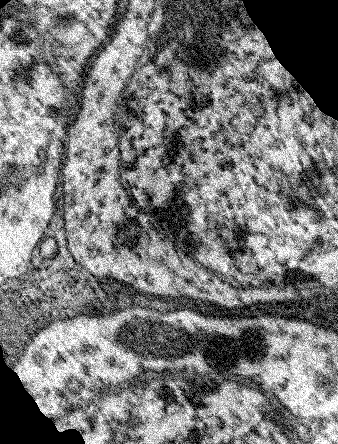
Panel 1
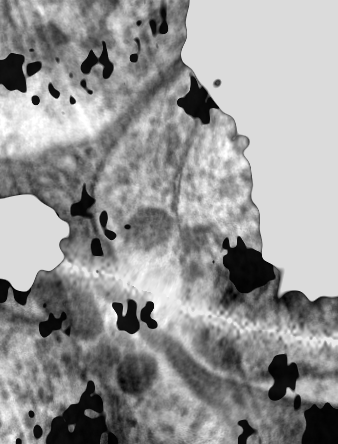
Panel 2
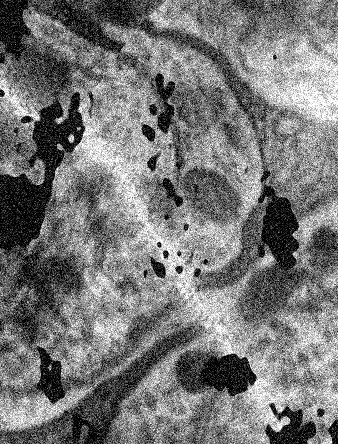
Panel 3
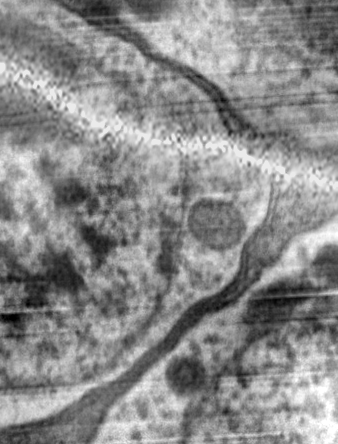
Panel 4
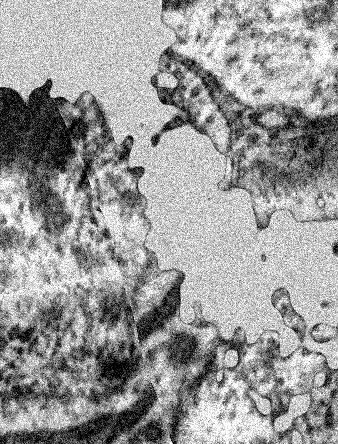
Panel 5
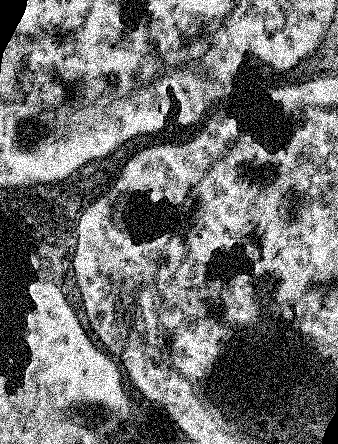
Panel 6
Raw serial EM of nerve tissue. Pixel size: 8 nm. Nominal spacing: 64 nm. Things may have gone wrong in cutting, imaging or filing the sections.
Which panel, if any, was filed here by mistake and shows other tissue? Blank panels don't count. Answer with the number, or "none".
none

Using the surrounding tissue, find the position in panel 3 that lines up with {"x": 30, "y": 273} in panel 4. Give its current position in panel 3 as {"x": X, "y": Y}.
{"x": 39, "y": 277}

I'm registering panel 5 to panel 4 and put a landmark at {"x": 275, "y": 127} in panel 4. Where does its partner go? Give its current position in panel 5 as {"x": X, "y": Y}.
{"x": 267, "y": 104}

